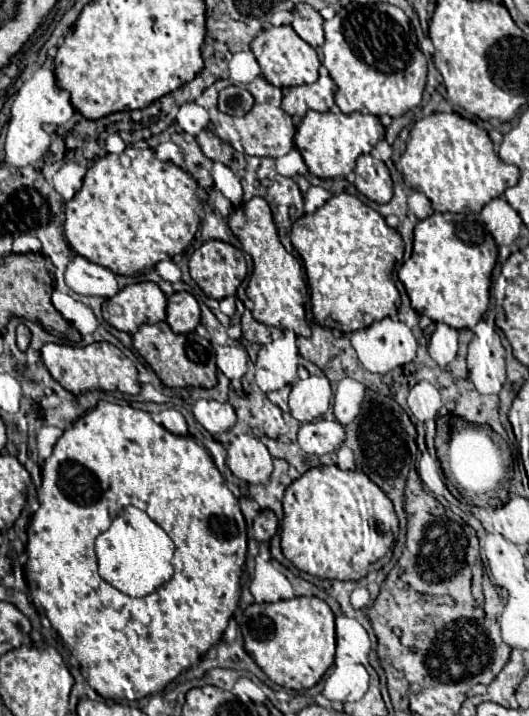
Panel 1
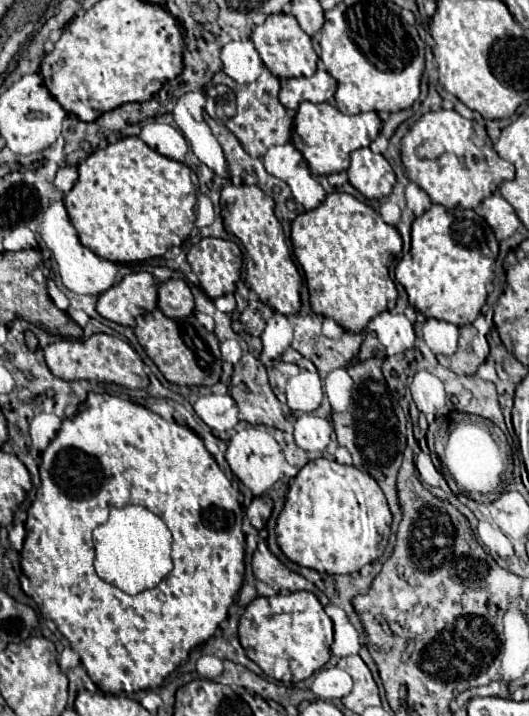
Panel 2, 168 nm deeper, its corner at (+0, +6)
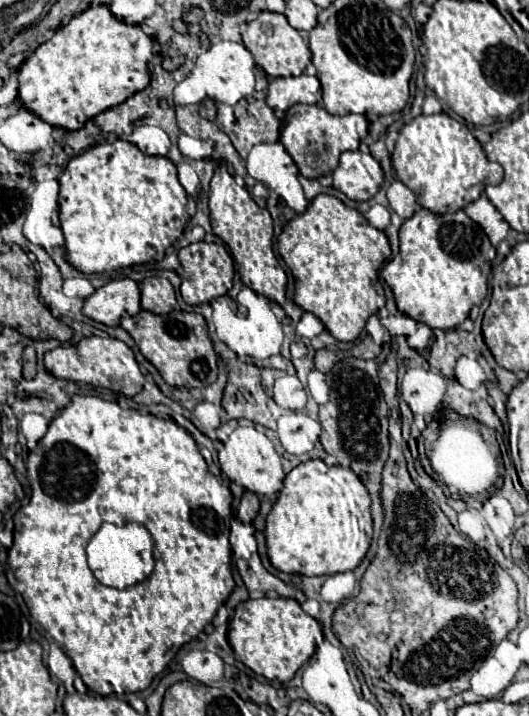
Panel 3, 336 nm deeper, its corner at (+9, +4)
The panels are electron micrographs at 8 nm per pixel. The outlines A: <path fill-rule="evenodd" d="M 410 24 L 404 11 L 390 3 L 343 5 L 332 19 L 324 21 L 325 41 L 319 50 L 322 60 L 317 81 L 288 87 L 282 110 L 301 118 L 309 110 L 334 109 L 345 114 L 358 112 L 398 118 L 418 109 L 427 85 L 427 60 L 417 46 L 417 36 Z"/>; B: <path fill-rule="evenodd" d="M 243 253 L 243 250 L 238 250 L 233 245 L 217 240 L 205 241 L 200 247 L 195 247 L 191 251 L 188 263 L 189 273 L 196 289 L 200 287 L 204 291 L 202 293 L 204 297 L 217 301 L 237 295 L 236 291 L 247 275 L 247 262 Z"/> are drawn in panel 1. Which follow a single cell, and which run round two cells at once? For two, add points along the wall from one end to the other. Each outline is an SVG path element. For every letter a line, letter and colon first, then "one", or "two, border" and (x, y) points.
A: two, border (321, 66), (324, 67), (336, 86), (334, 95), (334, 105), (336, 108)
B: one

